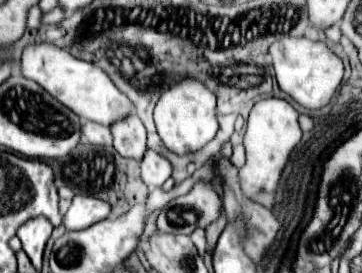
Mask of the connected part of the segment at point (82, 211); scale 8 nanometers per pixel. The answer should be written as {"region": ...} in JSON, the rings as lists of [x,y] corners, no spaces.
{"region":[[[76,195],[72,199],[68,213],[64,215],[64,227],[68,231],[80,231],[84,227],[90,227],[92,223],[98,223],[100,219],[106,219],[108,213],[110,213],[108,203],[104,203],[100,199]]]}

